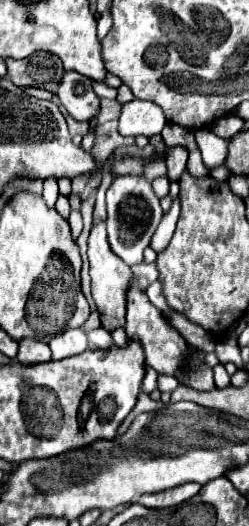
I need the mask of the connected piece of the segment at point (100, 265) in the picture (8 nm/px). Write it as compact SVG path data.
M100 222L92 228L90 238L88 238L88 258L90 258L90 276L92 276L92 298L96 302L96 308L100 312L100 322L102 328L108 332L122 328L124 326L124 316L126 316L126 290L132 280L132 270L112 254L108 240L106 240L106 224Z

